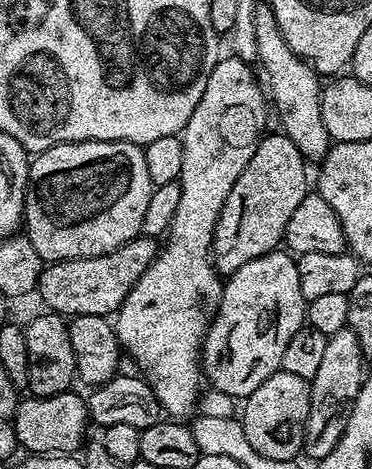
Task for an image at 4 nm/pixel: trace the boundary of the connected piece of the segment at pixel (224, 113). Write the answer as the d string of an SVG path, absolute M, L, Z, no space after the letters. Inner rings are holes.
M234 55L220 56L213 67L205 83L201 103L193 107L193 115L189 115L189 123L181 134L185 163L181 163L181 175L178 179L181 203L177 203L177 215L173 215L171 228L167 230L165 240L156 252L153 263L147 268L145 275L137 279L129 295L125 295L119 312L113 317L115 338L119 341L122 352L126 356L128 353L139 364L138 372L157 395L164 414L171 419L190 418L199 404L201 350L205 345L207 328L215 317L223 294L223 281L220 274L216 273L215 266L211 264L213 231L221 207L225 199L229 199L229 191L233 191L233 183L237 183L241 171L245 171L245 163L253 159L255 144L268 128L266 125L269 109L265 104L265 93L260 82L259 85L255 82L255 73L251 68L248 62Z

